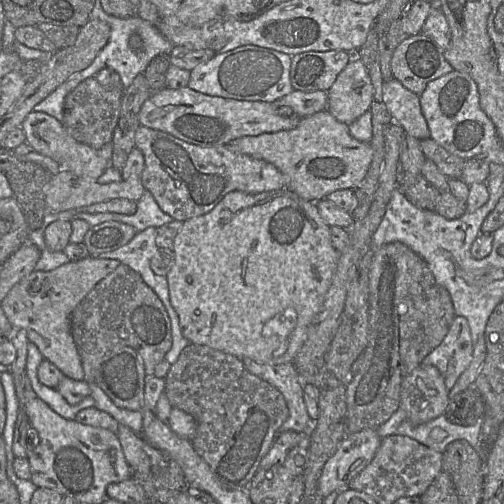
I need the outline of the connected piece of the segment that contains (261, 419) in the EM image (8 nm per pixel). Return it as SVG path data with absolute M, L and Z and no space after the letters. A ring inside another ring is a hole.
M193 343L188 344L171 365L165 377L164 393L173 408L187 412L195 419L197 428L190 441L221 485L231 490L247 490L260 469L261 460L276 440L275 432L289 416L283 395L268 382L251 374L236 356Z

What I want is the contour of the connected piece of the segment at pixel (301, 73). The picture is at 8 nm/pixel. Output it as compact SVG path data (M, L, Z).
M344 50L309 51L292 56L290 80L294 90L328 91L350 61Z

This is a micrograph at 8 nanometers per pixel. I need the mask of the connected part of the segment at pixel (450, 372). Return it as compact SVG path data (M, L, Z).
M457 316L439 346L430 352L420 366L435 366L450 391L473 360L473 341L468 321Z

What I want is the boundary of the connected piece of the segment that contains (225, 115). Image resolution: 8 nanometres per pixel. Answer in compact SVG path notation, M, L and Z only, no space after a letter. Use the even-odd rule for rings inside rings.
M188 86L152 93L139 112L140 125L171 134L201 147L226 145L245 136L258 136L295 128L301 117L291 107L274 102L247 101L207 95Z

